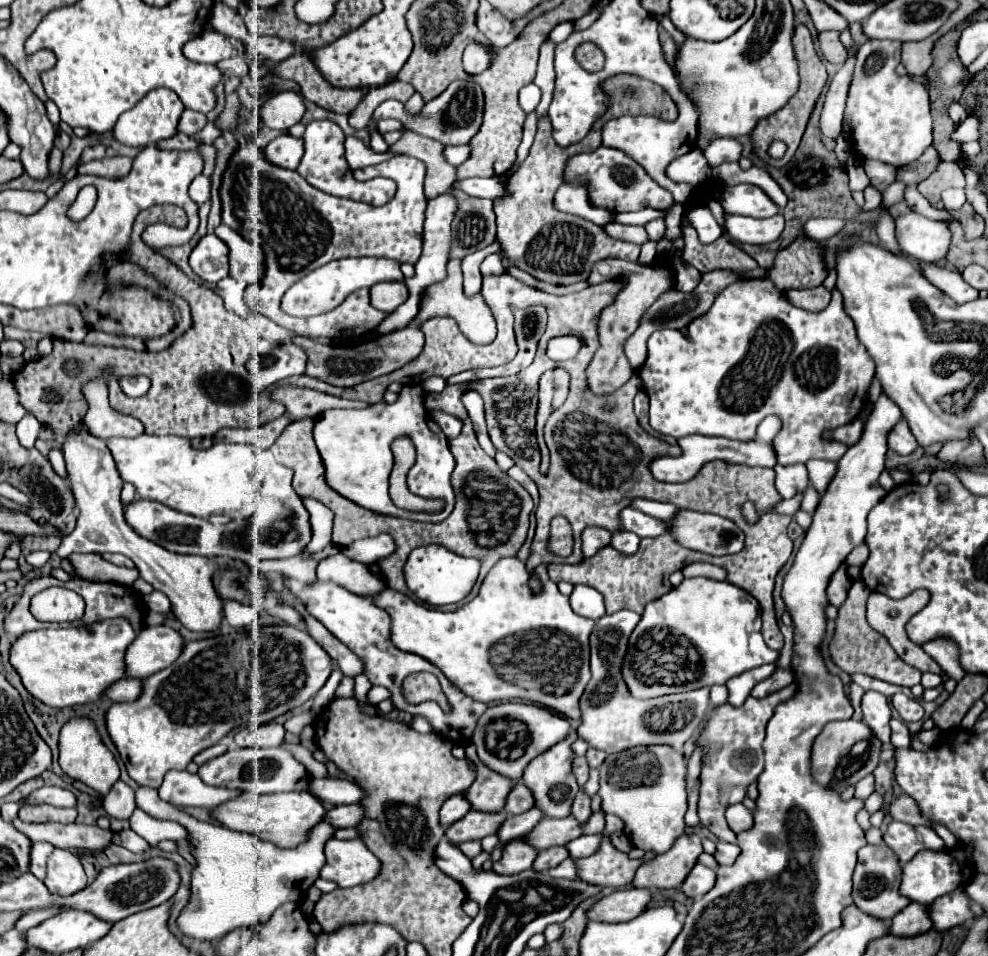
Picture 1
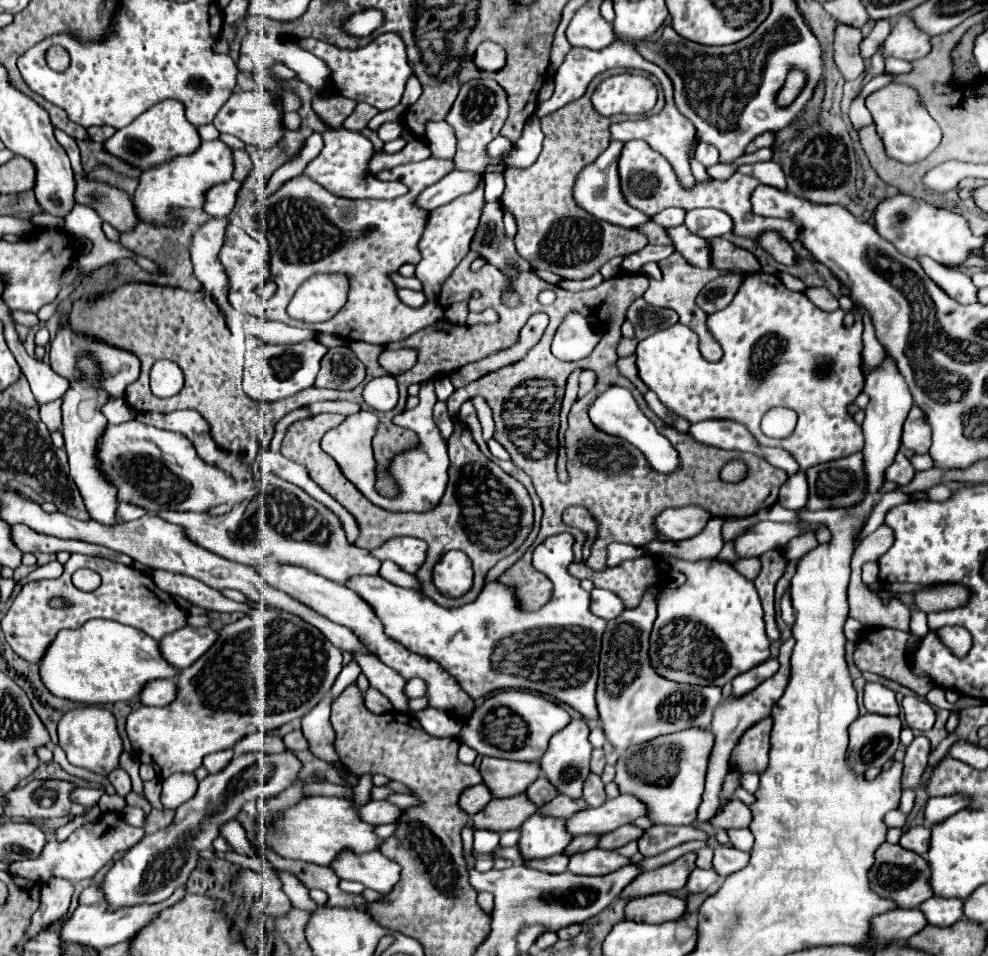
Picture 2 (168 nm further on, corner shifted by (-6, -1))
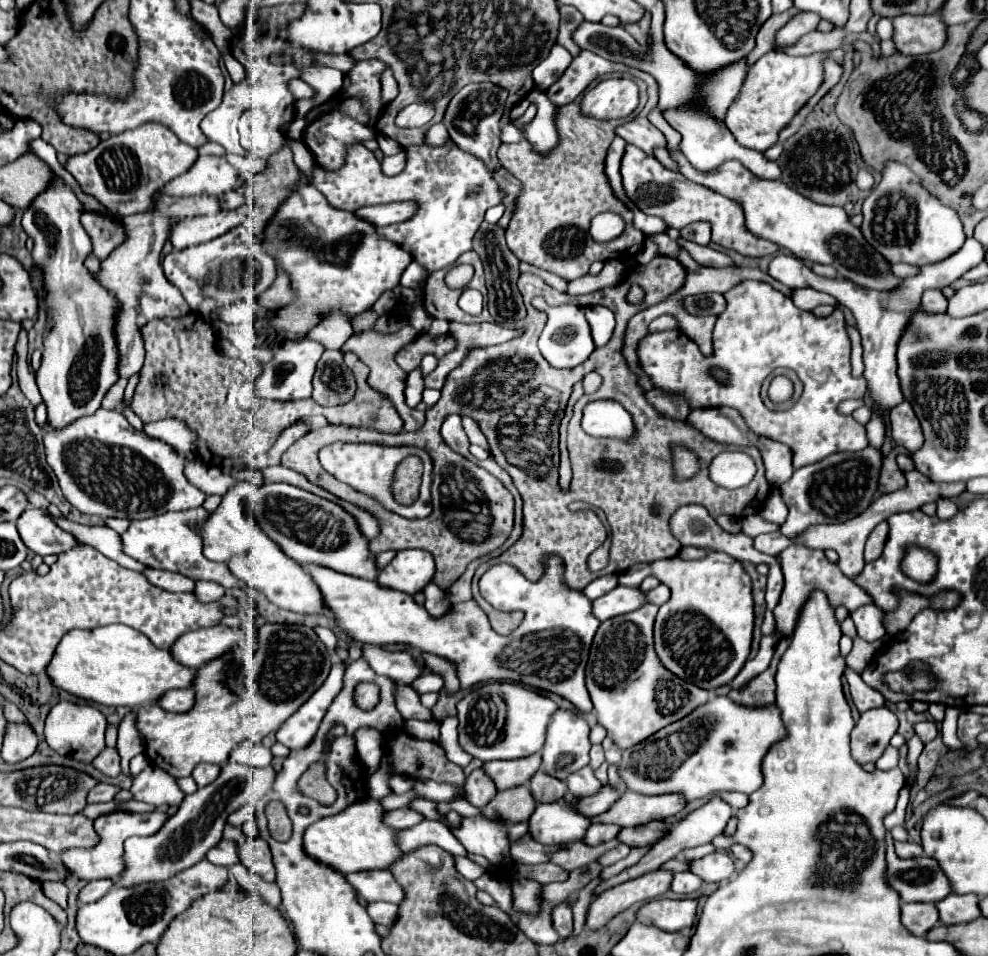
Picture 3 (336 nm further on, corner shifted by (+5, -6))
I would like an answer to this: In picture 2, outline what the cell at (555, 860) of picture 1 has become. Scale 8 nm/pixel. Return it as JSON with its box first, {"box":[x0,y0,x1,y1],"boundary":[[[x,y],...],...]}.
{"box":[565,834,601,856],"boundary":[[[583,834],[583,836],[575,836],[573,842],[569,844],[569,848],[565,850],[567,856],[575,854],[575,852],[587,852],[591,848],[597,848],[597,842],[599,842],[601,834]]]}

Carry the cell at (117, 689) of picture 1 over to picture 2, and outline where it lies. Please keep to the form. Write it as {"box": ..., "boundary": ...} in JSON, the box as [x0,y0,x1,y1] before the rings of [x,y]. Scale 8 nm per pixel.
{"box":[139,680,177,706],"boundary":[[[155,680],[149,682],[143,690],[139,700],[145,706],[167,706],[177,696],[177,682],[175,680]]]}

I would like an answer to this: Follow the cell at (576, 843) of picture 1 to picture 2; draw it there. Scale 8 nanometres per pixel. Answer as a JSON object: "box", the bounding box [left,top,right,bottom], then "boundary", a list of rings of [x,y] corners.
{"box":[599,824,645,850],"boundary":[[[633,824],[621,826],[621,828],[617,828],[617,830],[607,832],[607,834],[601,836],[599,848],[603,848],[603,850],[615,850],[615,848],[619,848],[619,846],[625,846],[625,844],[631,842],[631,840],[639,840],[639,838],[643,836],[643,832],[645,832],[643,828],[633,826]]]}

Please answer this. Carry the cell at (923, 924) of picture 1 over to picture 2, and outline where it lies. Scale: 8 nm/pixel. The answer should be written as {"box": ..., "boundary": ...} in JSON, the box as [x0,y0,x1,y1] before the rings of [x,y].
{"box":[919,896,963,926],"boundary":[[[933,896],[933,898],[925,900],[919,908],[927,916],[927,922],[935,924],[935,926],[949,926],[963,918],[963,900],[959,900],[959,898]]]}

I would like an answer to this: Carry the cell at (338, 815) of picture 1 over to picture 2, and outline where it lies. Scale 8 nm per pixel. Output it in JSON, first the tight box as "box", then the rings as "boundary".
{"box":[361,802,403,824],"boundary":[[[367,802],[363,808],[361,808],[361,818],[369,824],[391,824],[391,822],[397,822],[399,816],[403,814],[403,810],[391,802]]]}

